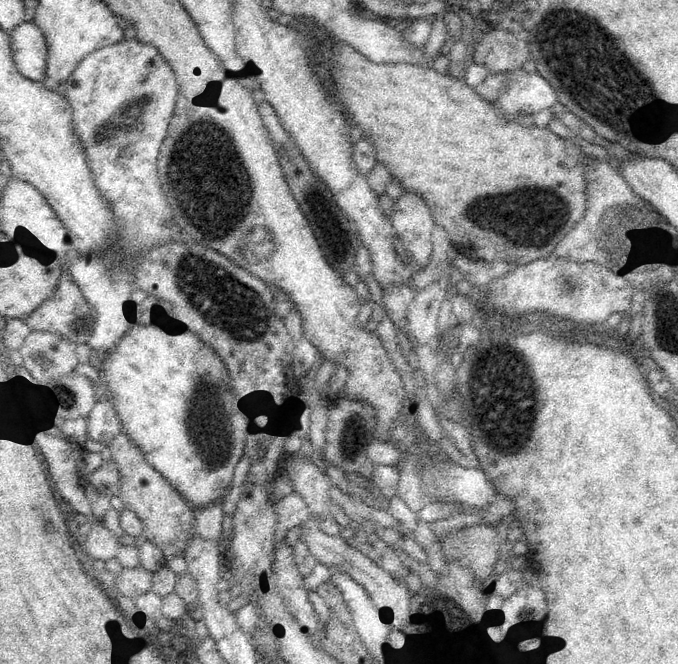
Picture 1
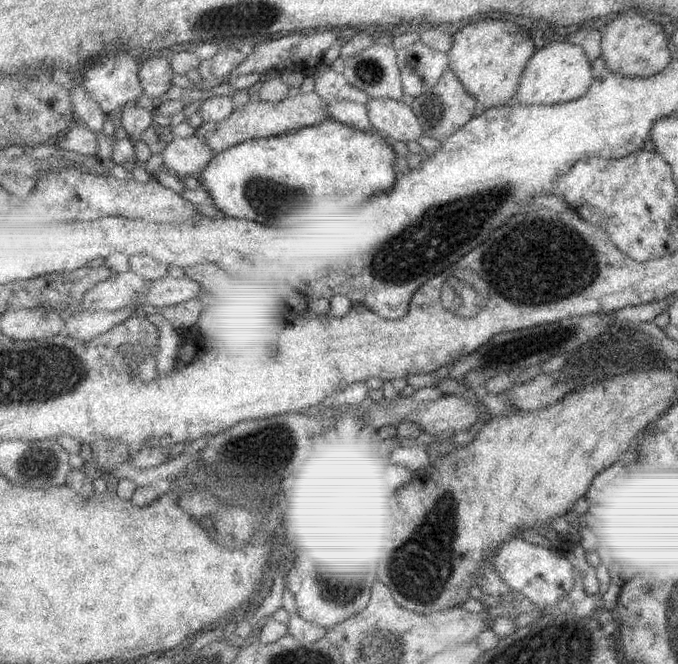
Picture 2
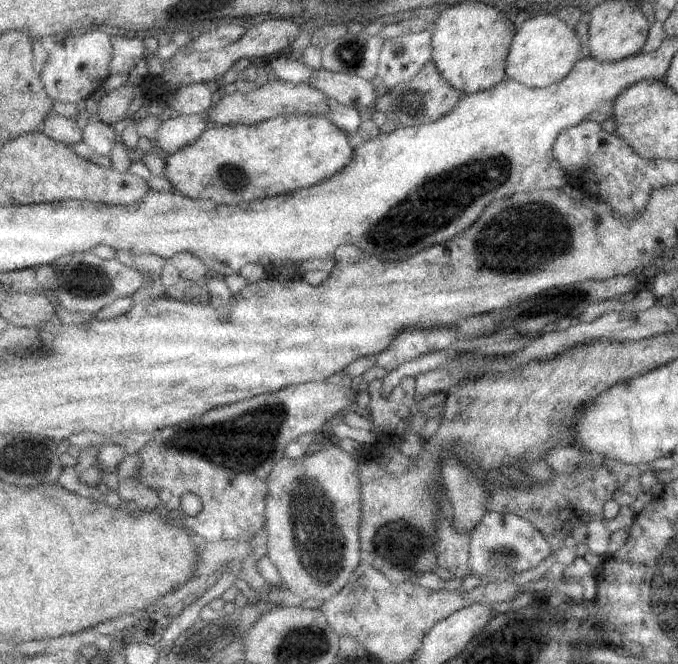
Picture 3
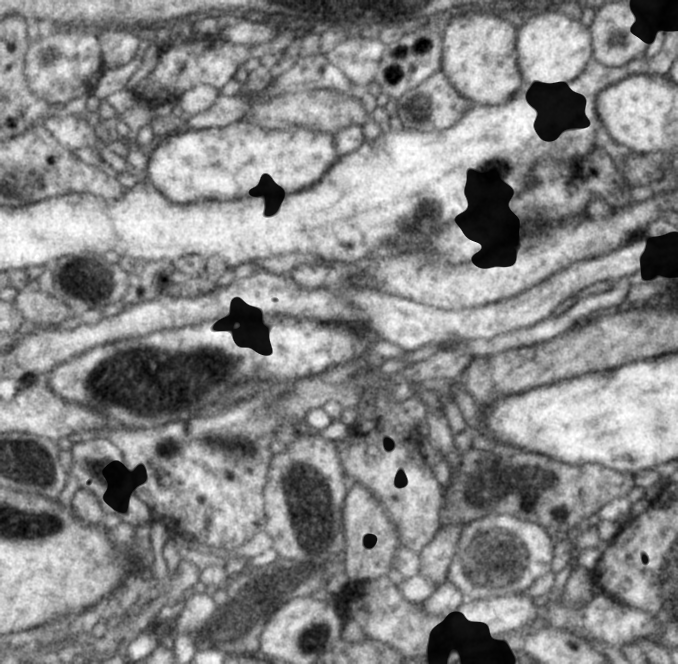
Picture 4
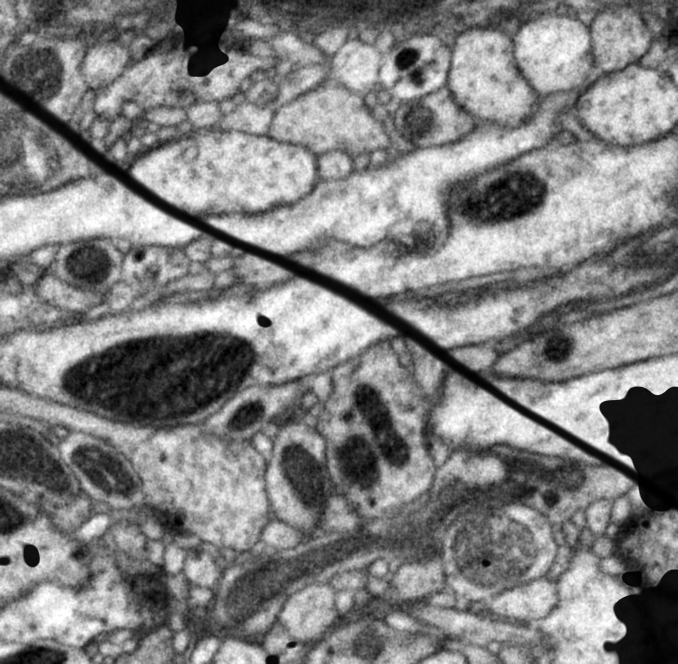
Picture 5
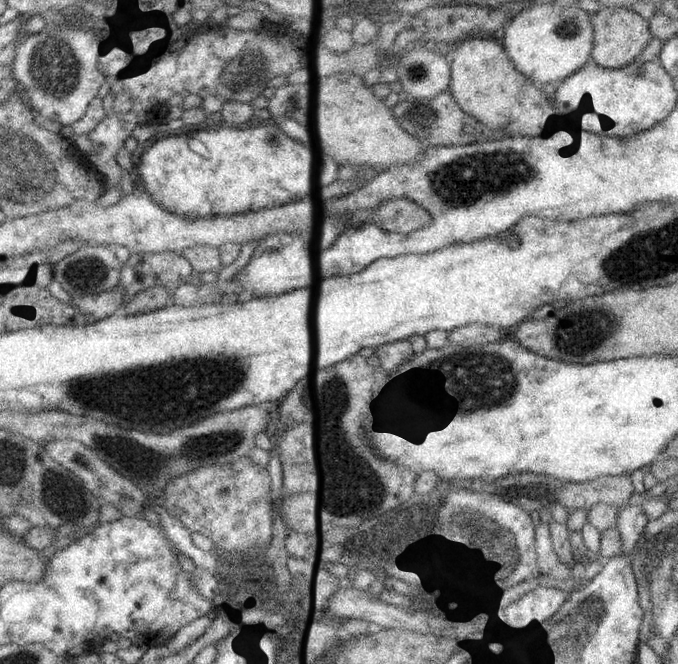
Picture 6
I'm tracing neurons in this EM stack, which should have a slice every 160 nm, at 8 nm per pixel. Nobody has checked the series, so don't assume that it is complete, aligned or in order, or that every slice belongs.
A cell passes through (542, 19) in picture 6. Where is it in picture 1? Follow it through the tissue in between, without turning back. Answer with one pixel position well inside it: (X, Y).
(23, 214)

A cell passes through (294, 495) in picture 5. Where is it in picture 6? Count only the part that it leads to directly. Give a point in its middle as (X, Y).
(303, 449)

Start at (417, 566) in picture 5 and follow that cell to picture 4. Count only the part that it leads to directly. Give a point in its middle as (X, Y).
(436, 558)

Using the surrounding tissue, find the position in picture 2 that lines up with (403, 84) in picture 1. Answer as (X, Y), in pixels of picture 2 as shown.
(580, 476)

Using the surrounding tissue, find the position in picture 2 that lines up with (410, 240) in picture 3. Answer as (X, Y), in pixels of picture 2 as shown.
(429, 259)

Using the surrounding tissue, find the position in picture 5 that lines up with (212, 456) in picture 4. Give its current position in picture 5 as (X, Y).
(216, 450)

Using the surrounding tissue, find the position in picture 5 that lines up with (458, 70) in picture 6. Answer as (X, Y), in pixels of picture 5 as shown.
(465, 76)

